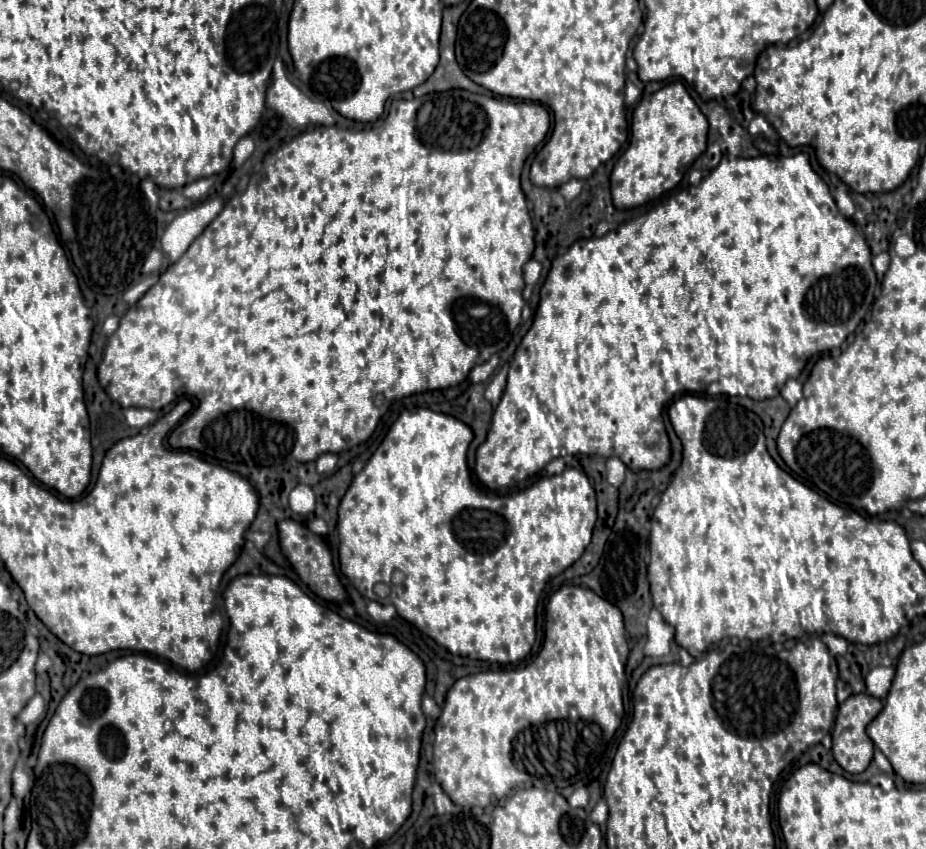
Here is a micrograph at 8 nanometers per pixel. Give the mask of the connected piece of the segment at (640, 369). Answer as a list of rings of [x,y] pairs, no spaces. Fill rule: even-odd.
[[[798,153],[792,157],[724,157],[716,169],[712,169],[696,187],[676,191],[666,203],[656,205],[646,215],[620,225],[616,231],[606,233],[598,239],[576,241],[566,255],[552,261],[552,269],[540,289],[540,305],[534,323],[522,343],[518,345],[508,371],[508,385],[500,403],[494,409],[488,439],[476,451],[476,475],[490,487],[508,487],[516,477],[542,469],[550,459],[564,455],[602,455],[620,457],[622,463],[632,471],[656,471],[670,463],[672,445],[664,425],[664,405],[678,393],[698,395],[740,395],[750,399],[772,399],[778,397],[788,379],[796,379],[810,357],[838,349],[850,333],[858,329],[862,321],[870,317],[878,281],[872,269],[872,253],[866,245],[864,235],[854,227],[852,221],[838,213],[836,201],[830,187],[810,167],[808,155]]]

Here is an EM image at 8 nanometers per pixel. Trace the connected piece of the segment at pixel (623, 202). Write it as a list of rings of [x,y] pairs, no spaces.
[[[680,81],[668,83],[660,91],[652,93],[646,101],[638,103],[634,117],[632,117],[632,137],[628,149],[618,157],[610,185],[612,185],[612,201],[616,209],[634,209],[646,203],[656,201],[666,191],[672,191],[684,177],[684,171],[690,167],[692,159],[698,159],[706,151],[706,137],[708,137],[708,121],[700,113],[694,99],[688,95],[686,87]]]

